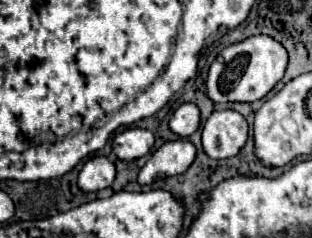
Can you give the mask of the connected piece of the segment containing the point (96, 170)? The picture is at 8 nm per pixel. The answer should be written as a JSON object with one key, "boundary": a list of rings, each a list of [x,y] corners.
{"boundary":[[[92,157],[84,163],[80,175],[78,175],[78,187],[82,191],[100,191],[112,185],[116,175],[114,163],[106,157]]]}

